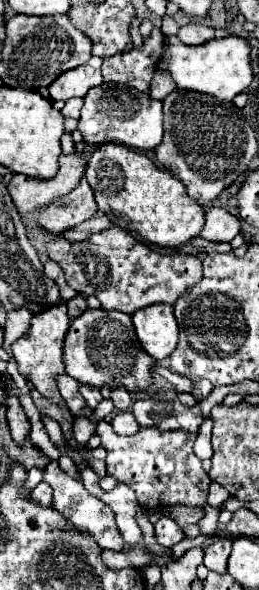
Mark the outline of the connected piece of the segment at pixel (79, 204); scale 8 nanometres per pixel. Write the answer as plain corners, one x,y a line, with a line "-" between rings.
81,178
79,186
67,194
57,198
55,202
51,202
49,206
45,206
37,218
39,226
51,230
51,232
65,232
85,220
89,220
91,216
95,216
97,212
97,204
93,200
93,192
87,184
87,178

